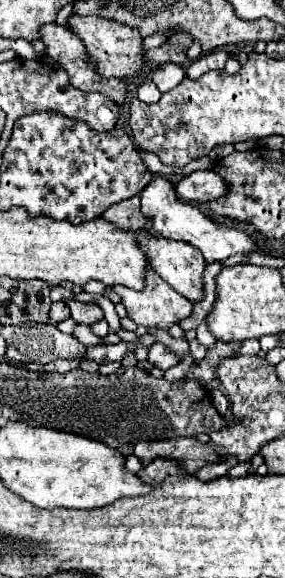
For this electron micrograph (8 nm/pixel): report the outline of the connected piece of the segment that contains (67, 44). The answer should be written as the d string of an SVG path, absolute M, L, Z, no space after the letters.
M46 24L46 26L42 26L40 34L42 34L42 42L46 44L46 54L50 58L54 58L68 72L70 82L72 82L74 88L84 90L84 92L102 92L104 96L108 96L116 104L120 104L120 106L126 104L126 96L128 96L126 84L122 80L118 80L118 78L104 78L104 76L100 76L96 72L96 66L92 66L88 62L86 46L82 46L82 40L76 34L72 34L70 30L66 30L64 26L58 26L58 24Z

